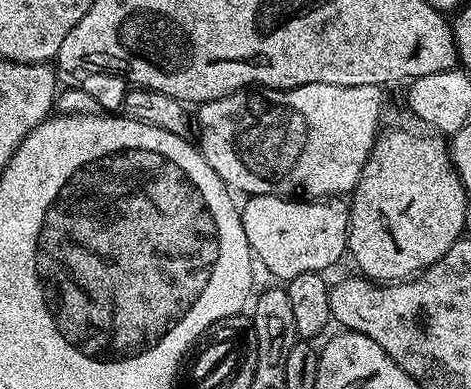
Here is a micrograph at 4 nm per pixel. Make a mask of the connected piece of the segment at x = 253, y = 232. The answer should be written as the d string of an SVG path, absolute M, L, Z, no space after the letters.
M252 195L241 204L240 210L242 212L242 224L244 225L244 237L248 237L248 245L257 262L266 266L266 271L270 275L275 275L275 280L289 281L292 277L300 277L300 273L312 273L317 271L319 273L329 272L329 267L333 263L338 263L347 254L348 248L346 246L346 234L350 232L350 209L349 206L341 198L334 197L329 201L303 201L298 197L287 197L285 195Z

